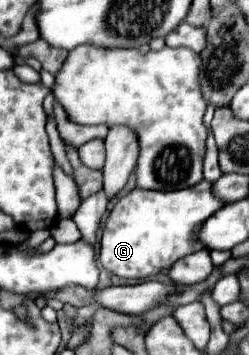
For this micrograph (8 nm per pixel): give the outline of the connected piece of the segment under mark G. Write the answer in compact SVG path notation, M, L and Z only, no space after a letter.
M202 180L200 184L192 188L182 188L182 190L172 190L172 192L158 192L158 190L142 190L134 188L126 196L122 196L116 206L112 208L104 230L100 238L100 262L102 266L120 276L120 278L146 278L146 276L156 276L160 270L168 270L176 260L200 250L202 246L194 240L194 228L202 224L208 216L212 216L218 208L224 204L212 194L212 184Z

